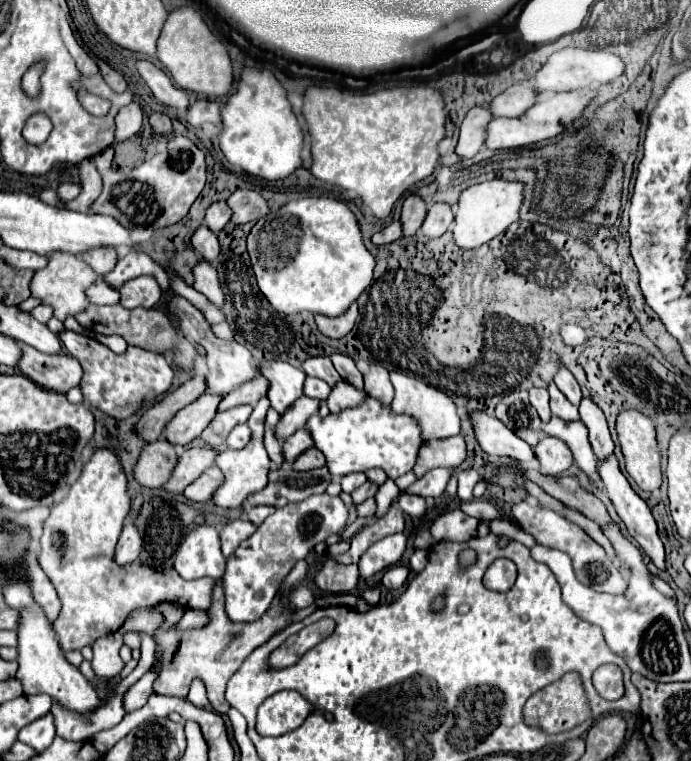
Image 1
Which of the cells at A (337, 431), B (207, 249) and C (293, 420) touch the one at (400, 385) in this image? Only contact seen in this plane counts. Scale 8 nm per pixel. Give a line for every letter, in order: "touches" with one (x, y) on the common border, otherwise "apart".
A: touches (412, 417)
B: apart
C: apart

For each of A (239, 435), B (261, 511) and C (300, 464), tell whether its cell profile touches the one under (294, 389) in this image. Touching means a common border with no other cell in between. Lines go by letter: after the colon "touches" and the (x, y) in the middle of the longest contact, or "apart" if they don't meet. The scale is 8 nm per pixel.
A: apart
B: apart
C: apart

